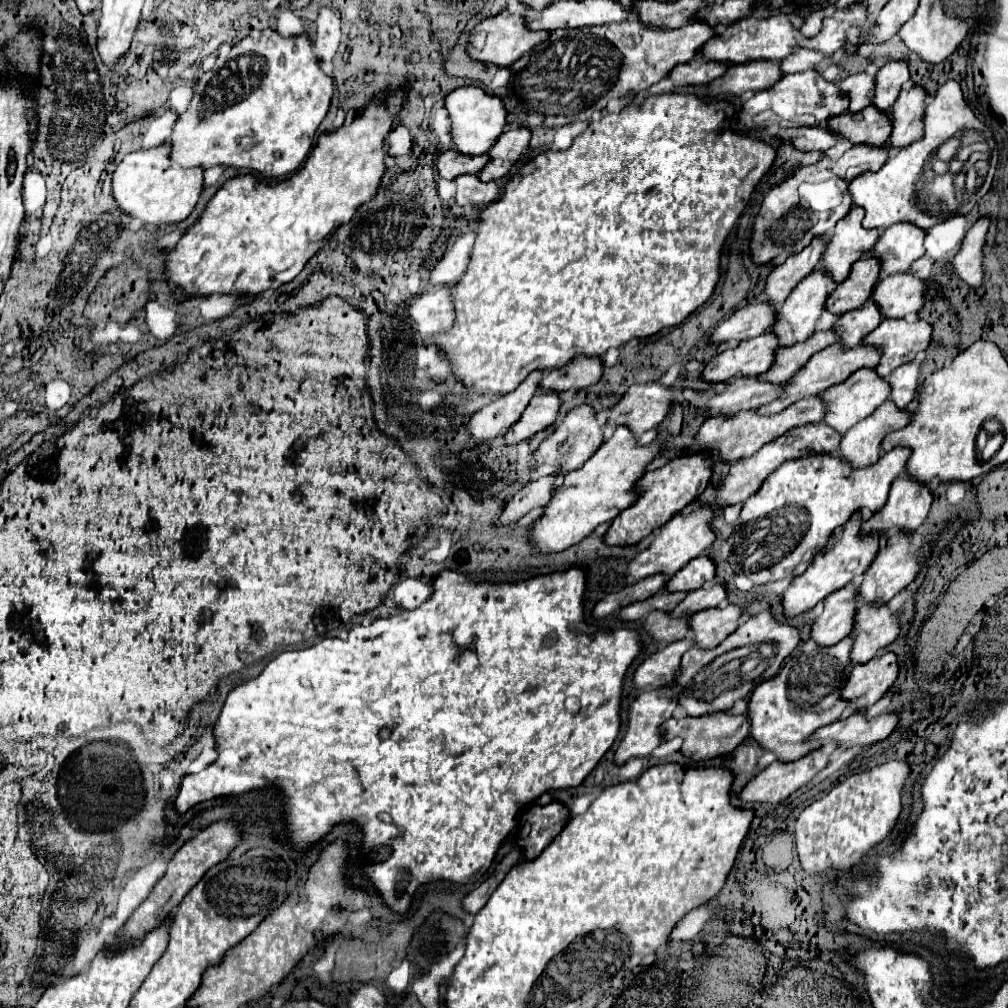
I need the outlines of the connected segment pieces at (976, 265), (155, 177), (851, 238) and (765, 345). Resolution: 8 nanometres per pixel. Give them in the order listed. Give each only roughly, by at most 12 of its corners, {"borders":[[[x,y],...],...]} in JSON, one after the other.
{"borders":[[[980,218],[954,258],[956,274],[982,284],[982,246],[990,220]],[[168,144],[126,154],[112,174],[124,214],[186,220],[204,170],[172,166]],[[854,206],[832,230],[822,270],[832,282],[872,248],[880,230],[862,228]],[[764,332],[740,342],[702,370],[704,382],[764,374],[776,342]]]}

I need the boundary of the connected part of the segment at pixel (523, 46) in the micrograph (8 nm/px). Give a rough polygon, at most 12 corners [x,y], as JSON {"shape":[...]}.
{"shape":[[504,10],[470,30],[466,54],[504,68],[548,38]]}

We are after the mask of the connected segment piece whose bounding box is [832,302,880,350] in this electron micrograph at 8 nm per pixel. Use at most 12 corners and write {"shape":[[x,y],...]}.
{"shape":[[866,302],[836,318],[840,344],[856,348],[880,324],[876,306]]}

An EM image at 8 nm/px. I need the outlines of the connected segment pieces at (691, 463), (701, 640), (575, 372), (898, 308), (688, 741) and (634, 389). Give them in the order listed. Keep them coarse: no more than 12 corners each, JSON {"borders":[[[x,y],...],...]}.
{"borders":[[[678,456],[644,472],[608,546],[650,536],[706,488],[710,458]],[[742,608],[704,610],[688,618],[694,644],[714,648],[732,634]],[[576,358],[544,374],[542,392],[584,390],[602,376],[600,358]],[[910,274],[876,282],[870,302],[882,318],[924,306],[924,282]],[[726,712],[670,718],[662,738],[684,738],[680,754],[704,762],[748,736],[748,718]],[[630,386],[606,424],[638,438],[666,418],[674,388]]]}

